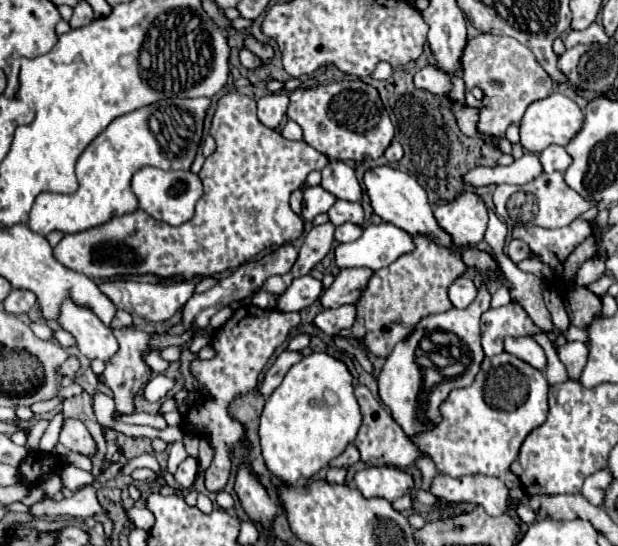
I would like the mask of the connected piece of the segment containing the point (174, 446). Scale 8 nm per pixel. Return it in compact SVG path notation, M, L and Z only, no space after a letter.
M172 442L169 449L167 471L170 472L170 474L174 474L174 472L176 472L176 468L178 468L178 464L180 464L180 462L184 462L188 454L186 454L186 450L184 450L184 444L182 444L182 442Z

